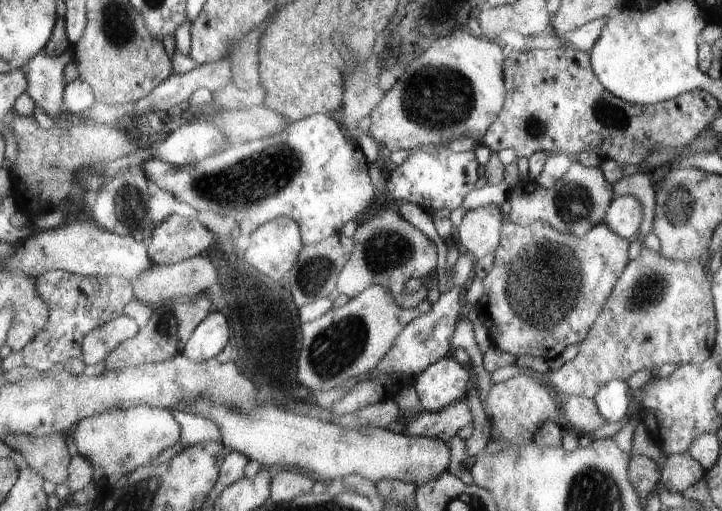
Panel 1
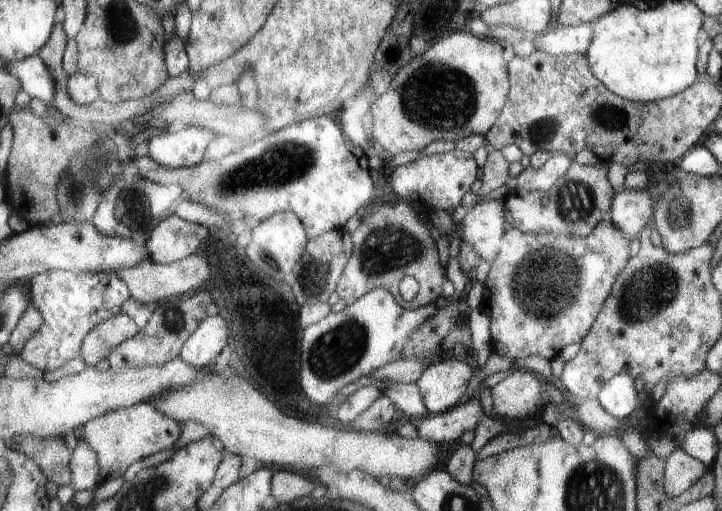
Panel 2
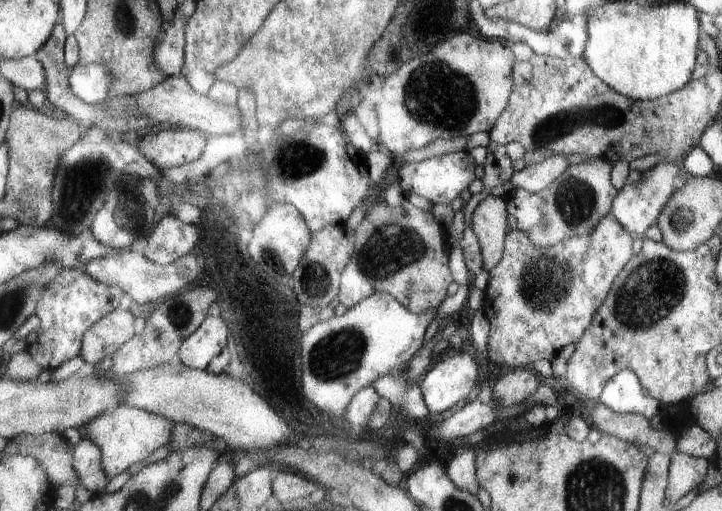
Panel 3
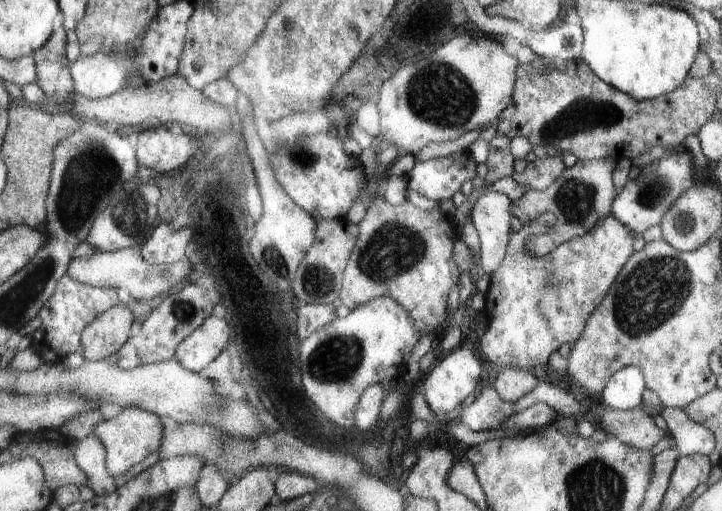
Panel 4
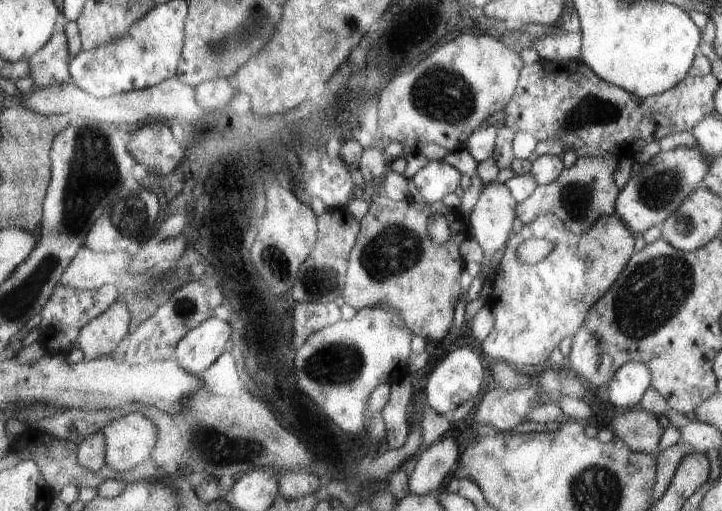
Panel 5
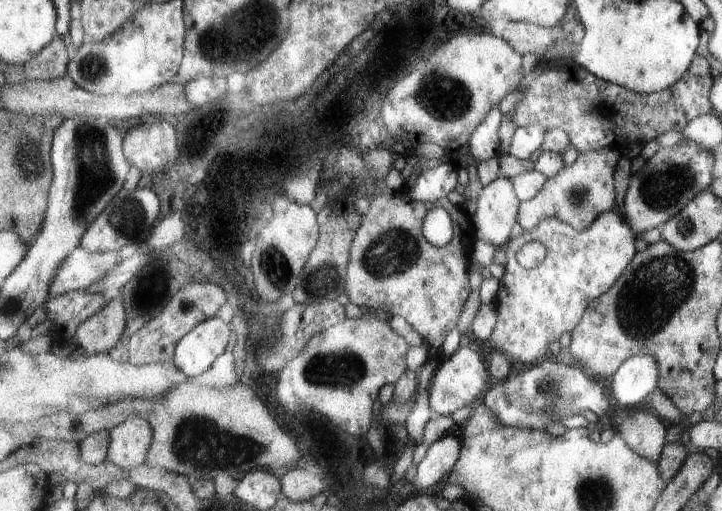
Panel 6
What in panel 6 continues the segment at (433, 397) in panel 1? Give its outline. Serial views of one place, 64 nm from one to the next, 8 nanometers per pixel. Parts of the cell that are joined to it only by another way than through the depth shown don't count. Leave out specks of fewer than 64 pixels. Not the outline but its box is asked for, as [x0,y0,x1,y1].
[429,346,491,416]

